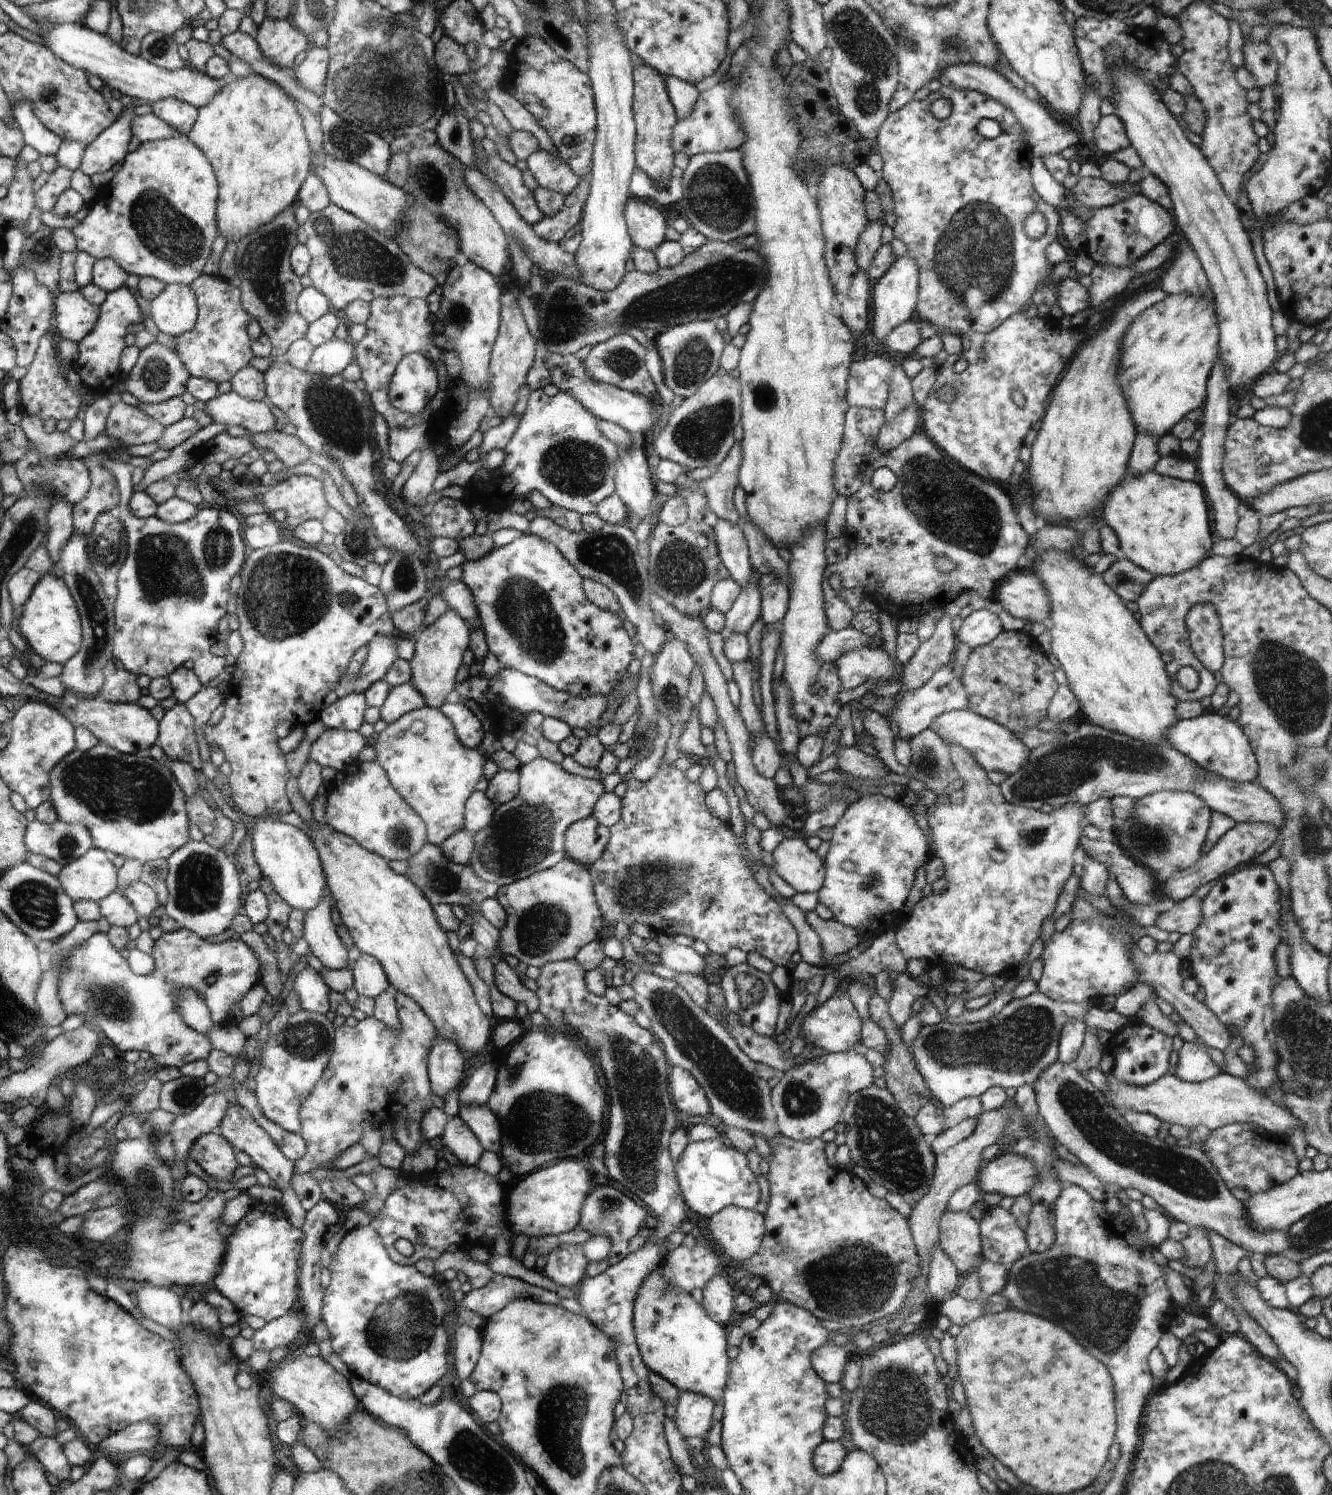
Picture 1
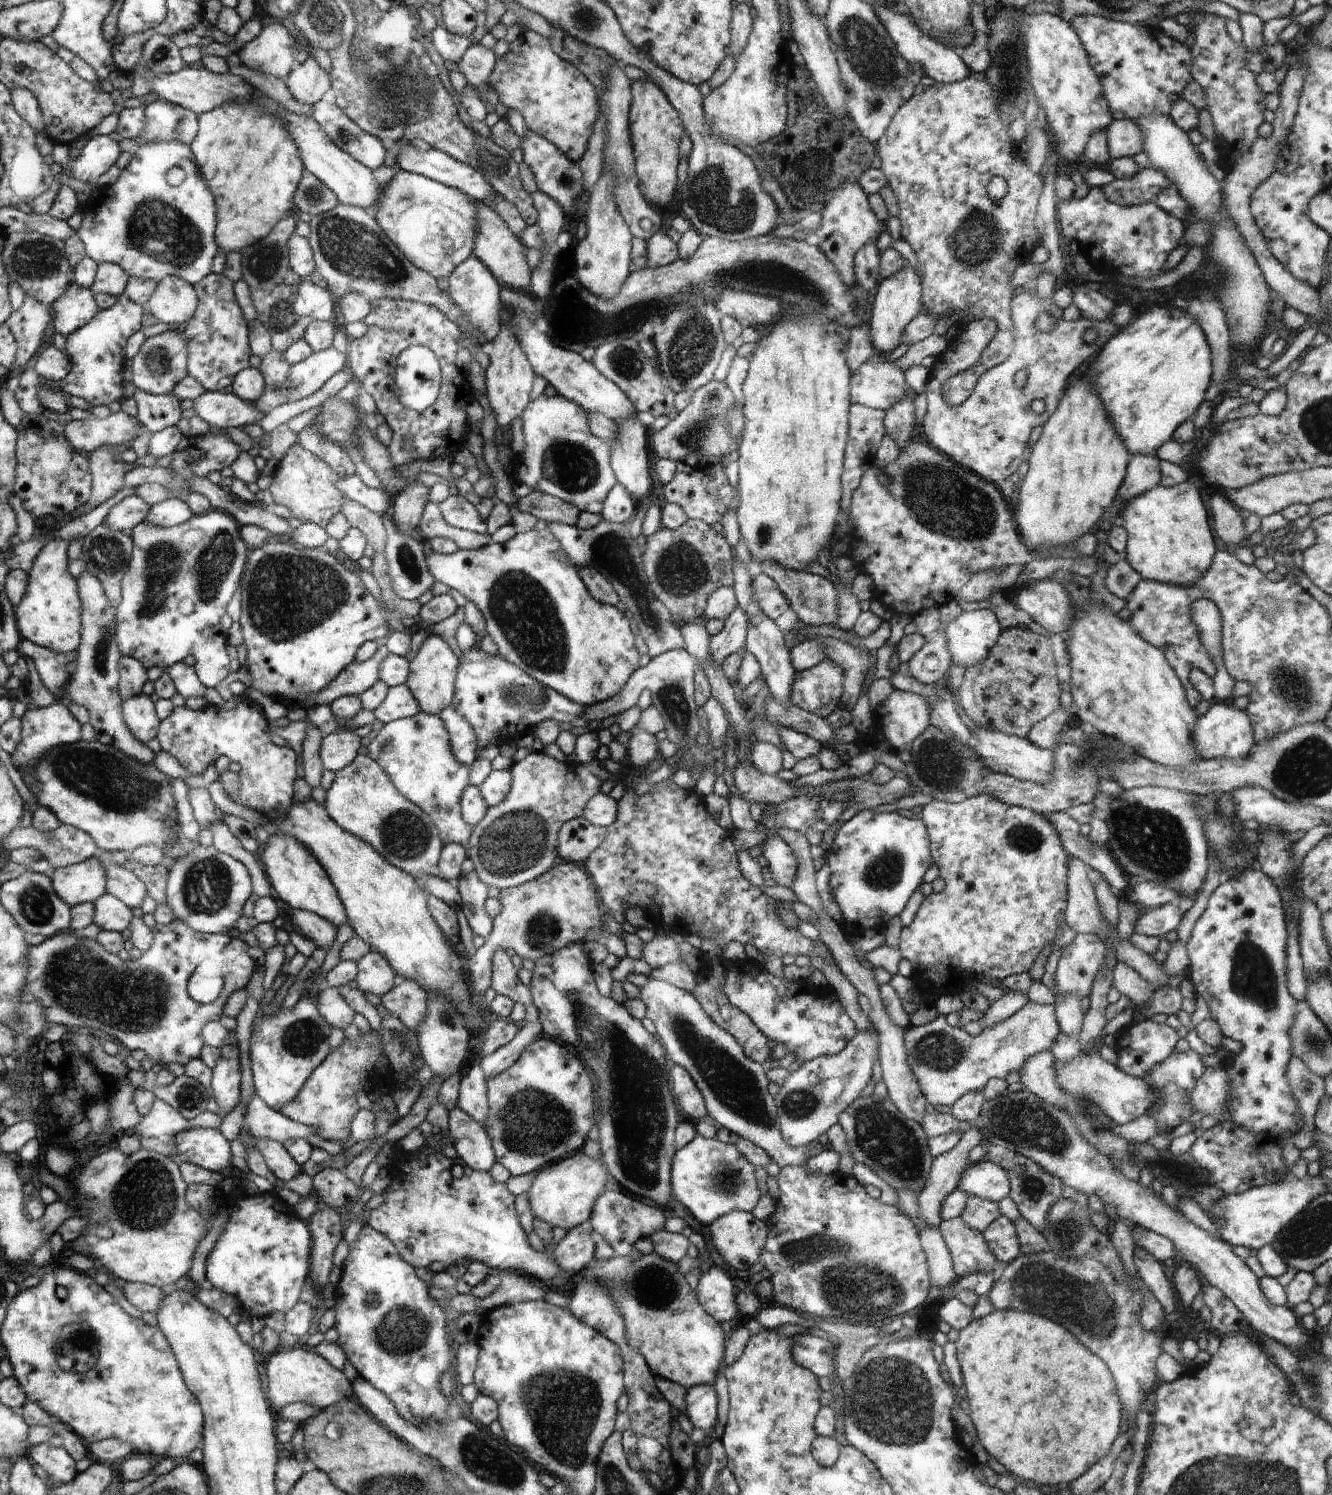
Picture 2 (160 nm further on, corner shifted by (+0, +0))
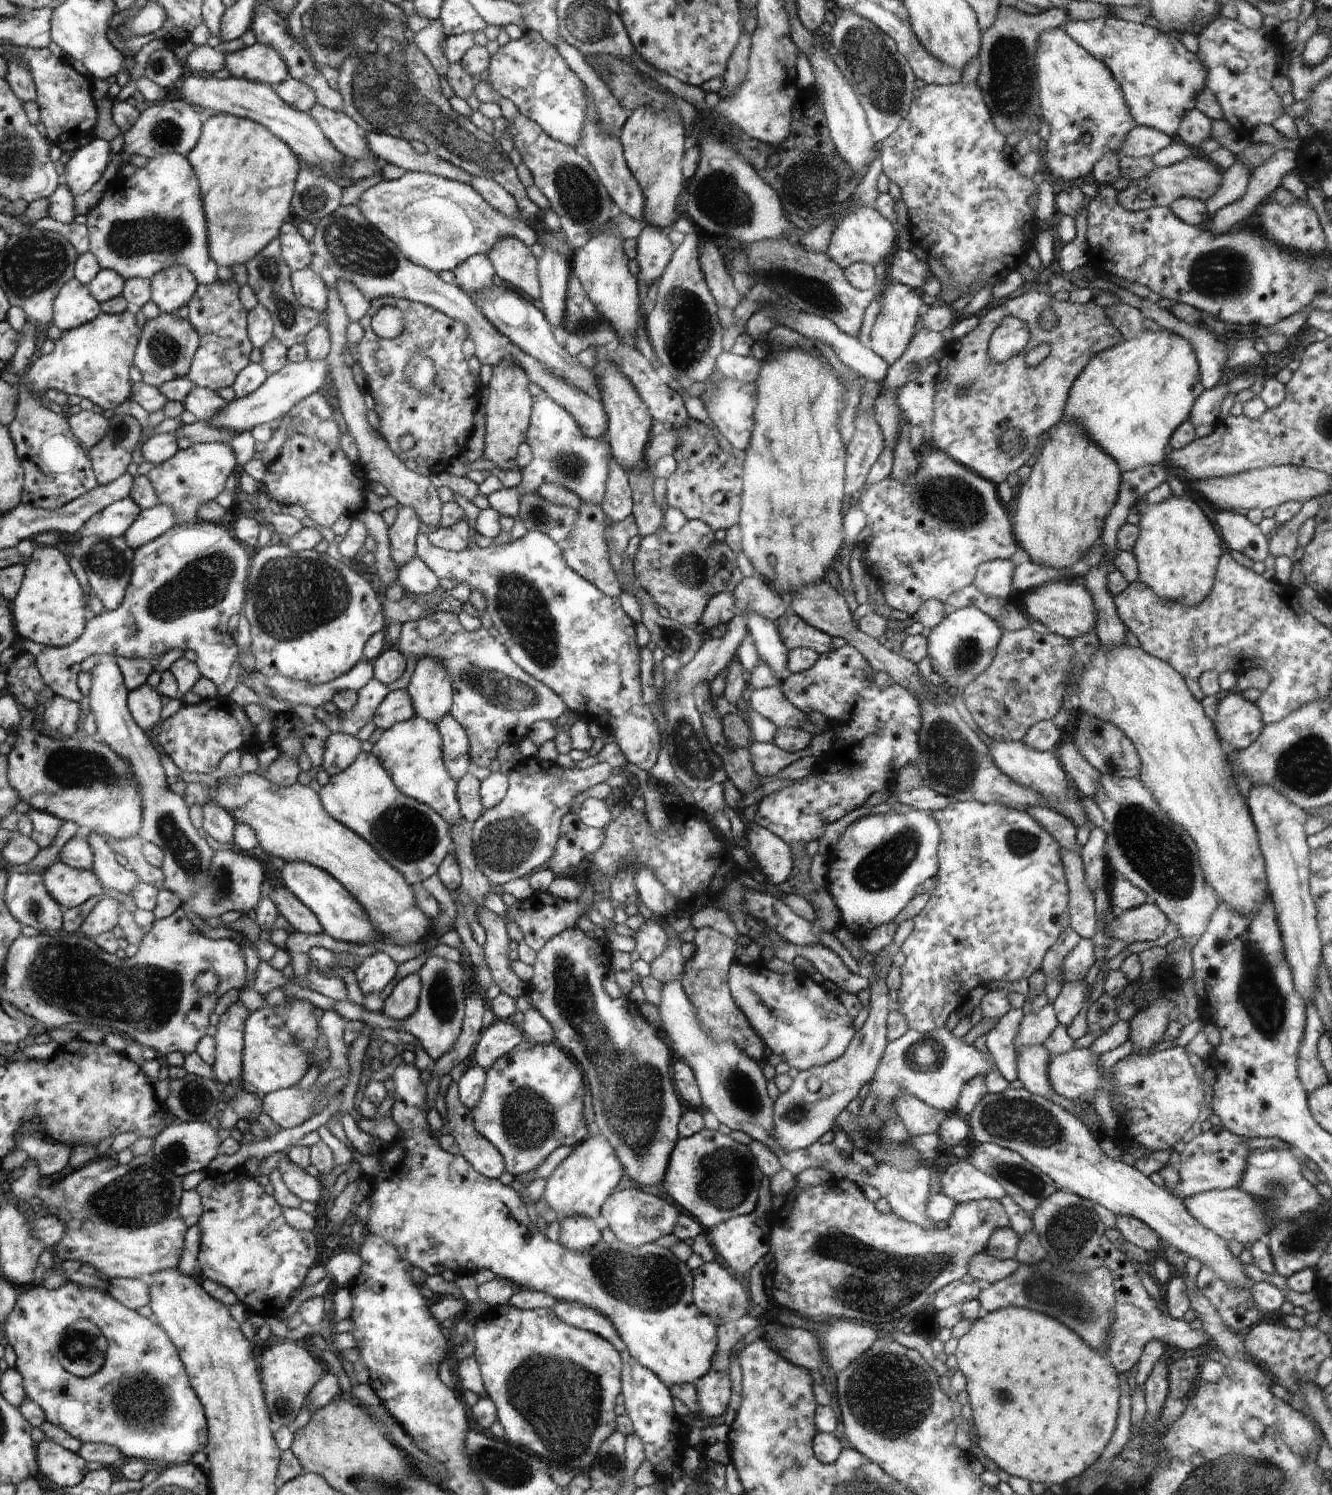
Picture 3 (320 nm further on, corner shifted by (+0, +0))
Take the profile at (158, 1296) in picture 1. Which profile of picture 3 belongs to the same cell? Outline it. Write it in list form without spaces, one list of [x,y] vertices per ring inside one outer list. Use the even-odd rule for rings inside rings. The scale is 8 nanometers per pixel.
[[[118,1277],[109,1279],[109,1290],[120,1304],[128,1308],[142,1308],[151,1302],[150,1282],[144,1278],[125,1279]]]

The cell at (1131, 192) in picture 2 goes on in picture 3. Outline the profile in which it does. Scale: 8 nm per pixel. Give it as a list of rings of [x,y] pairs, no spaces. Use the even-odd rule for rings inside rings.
[[[1197,155],[1188,157],[1167,167],[1154,167],[1144,178],[1131,181],[1129,186],[1119,194],[1117,200],[1128,210],[1140,210],[1150,207],[1168,207],[1181,198],[1198,199],[1206,202],[1216,194],[1222,184],[1224,173],[1222,166],[1205,157]]]

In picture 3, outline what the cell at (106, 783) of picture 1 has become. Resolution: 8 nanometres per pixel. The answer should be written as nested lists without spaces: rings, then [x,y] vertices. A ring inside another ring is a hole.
[[[32,726],[16,732],[14,744],[7,755],[8,776],[9,780],[12,779],[12,788],[30,808],[50,813],[63,821],[75,822],[78,826],[86,826],[91,832],[94,830],[106,839],[128,839],[140,831],[143,807],[138,782],[105,742],[78,735],[69,736],[67,740],[58,740],[38,732]]]

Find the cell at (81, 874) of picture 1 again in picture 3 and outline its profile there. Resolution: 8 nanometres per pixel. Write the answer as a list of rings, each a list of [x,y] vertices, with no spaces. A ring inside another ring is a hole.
[[[56,860],[43,873],[43,884],[64,910],[80,907],[95,896],[104,896],[103,885],[92,870],[77,869]]]

